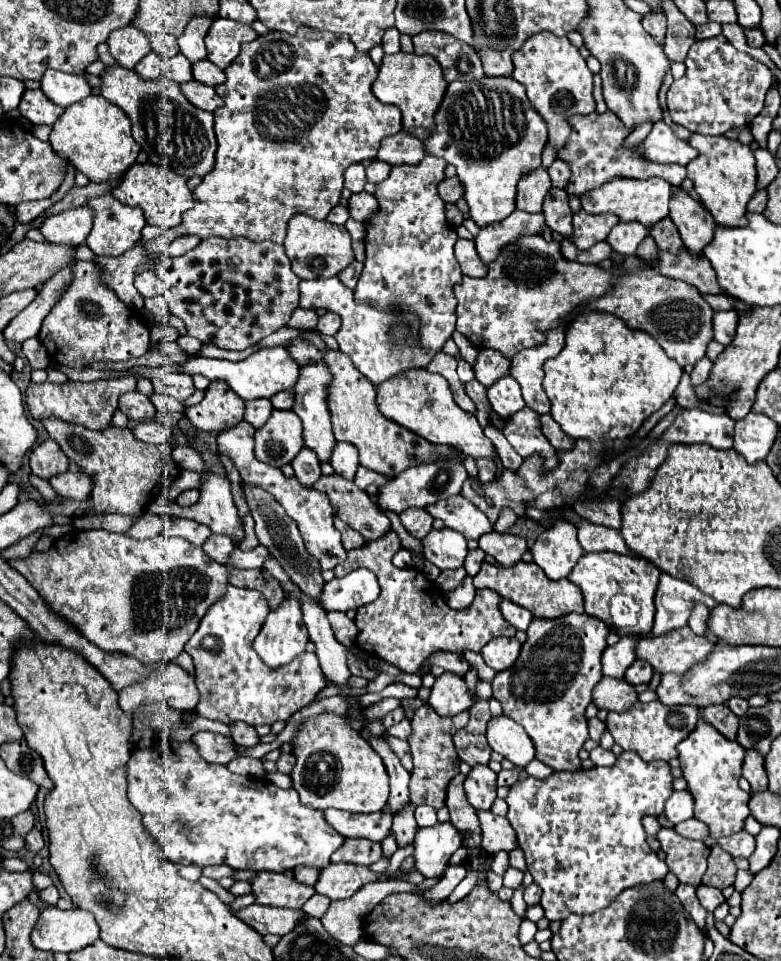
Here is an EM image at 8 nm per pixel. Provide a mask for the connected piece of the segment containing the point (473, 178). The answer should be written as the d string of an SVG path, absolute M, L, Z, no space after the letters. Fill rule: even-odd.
M485 77L483 81L453 81L435 115L435 129L425 141L429 155L441 157L457 167L465 187L469 215L477 227L487 227L515 211L517 183L527 171L541 165L541 151L547 143L547 127L533 111L521 87L511 77ZM507 99L507 111L503 101Z

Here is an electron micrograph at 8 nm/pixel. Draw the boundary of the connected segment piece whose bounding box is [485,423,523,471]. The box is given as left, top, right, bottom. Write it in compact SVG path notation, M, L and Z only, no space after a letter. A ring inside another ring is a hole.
M491 423L485 427L485 435L487 435L487 437L493 441L493 445L497 447L497 453L499 453L499 457L501 457L501 461L503 461L503 467L509 469L509 471L519 471L523 459L521 459L521 455L517 455L517 453L513 451L513 447L509 447L509 441L505 439L505 435L503 435L499 429L495 429Z

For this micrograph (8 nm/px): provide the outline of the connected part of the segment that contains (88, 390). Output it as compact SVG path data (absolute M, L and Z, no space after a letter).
M133 375L119 377L119 379L99 379L91 383L73 383L73 381L67 381L63 385L31 383L27 389L27 405L31 415L39 421L53 415L67 423L77 423L93 431L103 431L110 426L113 414L118 410L119 395L133 391L135 387L137 387L137 379Z

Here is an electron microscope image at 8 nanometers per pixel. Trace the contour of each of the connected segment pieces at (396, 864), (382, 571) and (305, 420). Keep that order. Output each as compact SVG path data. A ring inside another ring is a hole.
M409 845L409 847L405 847L405 849L401 849L401 851L395 851L395 855L389 859L389 867L387 867L387 871L385 871L387 879L395 879L393 875L399 871L399 867L401 867L403 859L405 859L405 857L409 857L409 855L413 855L413 847L411 847L411 845Z
M395 531L387 533L383 539L367 541L361 549L353 549L347 553L347 559L335 567L337 577L345 577L353 569L367 567L377 575L381 585L381 595L371 605L357 609L357 647L369 657L379 657L403 673L427 675L431 665L427 659L433 653L451 651L465 653L475 651L481 653L485 643L503 635L513 637L515 629L503 619L499 611L501 597L491 589L479 589L475 601L465 611L455 611L447 607L445 595L437 585L433 585L421 571L417 569L397 569L391 559L401 549L401 541Z
M323 363L317 365L307 365L301 369L299 381L295 385L295 405L293 411L299 415L301 423L303 423L303 443L307 449L315 451L319 463L329 463L331 461L331 451L337 445L337 439L333 437L331 431L331 417L329 417L329 409L327 409L327 397L325 391L331 383L329 371Z

